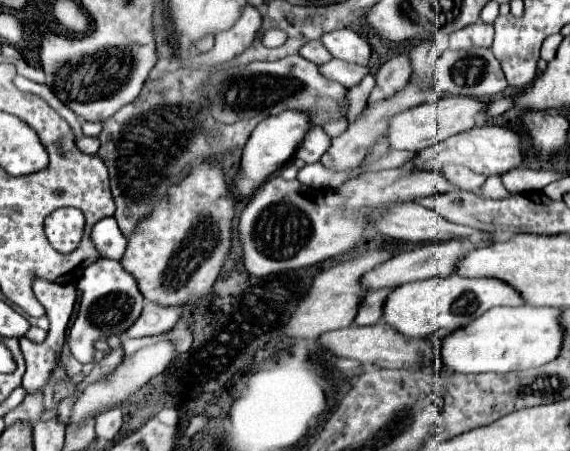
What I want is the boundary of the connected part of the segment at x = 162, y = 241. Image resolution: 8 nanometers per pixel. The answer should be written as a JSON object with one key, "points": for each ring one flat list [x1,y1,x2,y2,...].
{"points":[[218,161,196,165,184,181,170,189,158,209,138,225,138,233,128,239,128,249,120,263,136,277,148,301,184,305,194,293,192,301,198,303,210,293,232,245,232,215,234,199,224,183,222,165]]}

